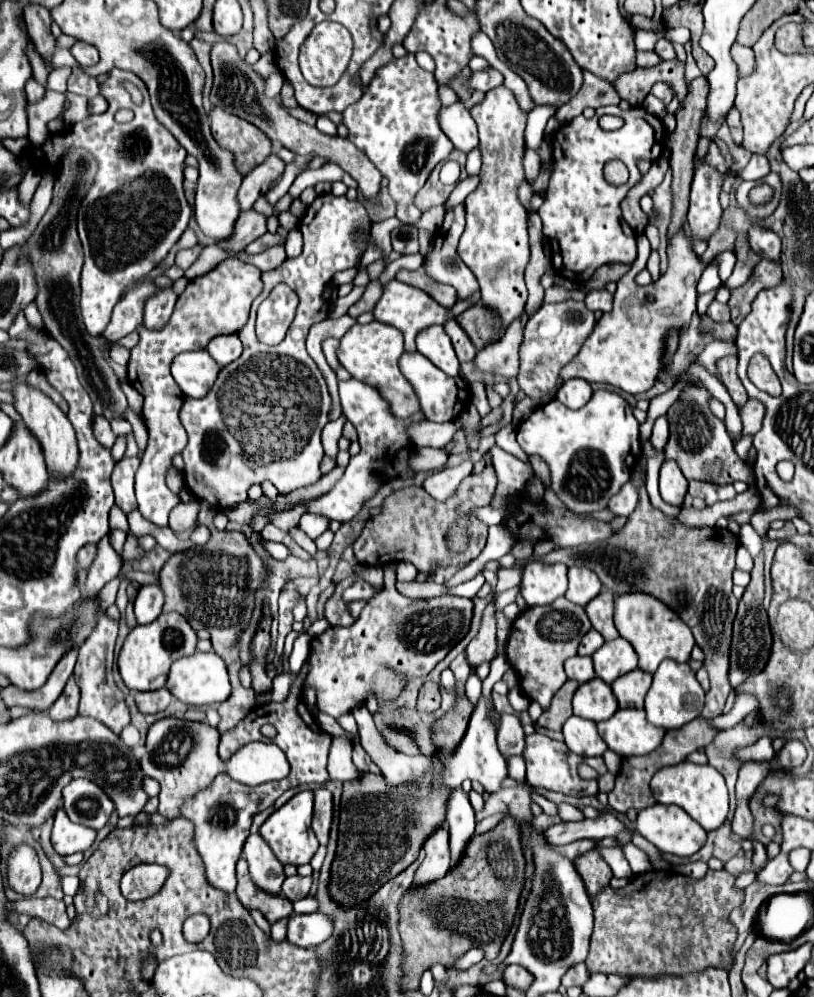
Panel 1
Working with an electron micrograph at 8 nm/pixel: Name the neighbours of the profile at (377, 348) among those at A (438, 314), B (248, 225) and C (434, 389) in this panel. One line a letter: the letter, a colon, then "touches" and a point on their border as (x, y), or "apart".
A: touches (396, 328)
B: apart
C: touches (408, 382)

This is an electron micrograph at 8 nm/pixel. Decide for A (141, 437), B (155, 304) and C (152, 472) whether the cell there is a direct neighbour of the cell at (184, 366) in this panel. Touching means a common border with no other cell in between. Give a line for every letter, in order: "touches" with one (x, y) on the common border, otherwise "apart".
A: apart
B: apart
C: touches (171, 372)

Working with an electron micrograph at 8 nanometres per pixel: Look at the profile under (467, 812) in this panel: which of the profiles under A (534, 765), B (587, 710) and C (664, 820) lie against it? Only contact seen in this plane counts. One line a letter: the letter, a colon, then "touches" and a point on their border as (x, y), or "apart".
A: apart
B: apart
C: apart

